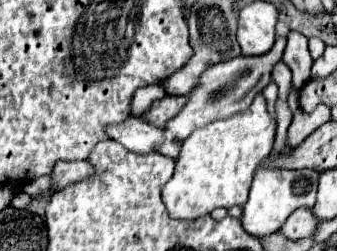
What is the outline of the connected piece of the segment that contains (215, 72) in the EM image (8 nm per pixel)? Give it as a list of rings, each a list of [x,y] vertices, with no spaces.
[[[278,35],[272,49],[268,53],[264,53],[264,55],[256,55],[256,57],[240,55],[240,57],[234,57],[230,61],[222,61],[220,65],[212,65],[210,69],[206,69],[202,73],[202,77],[200,77],[198,87],[188,95],[186,107],[172,121],[168,121],[168,125],[164,127],[166,135],[164,135],[162,145],[158,147],[158,153],[166,155],[170,159],[178,159],[184,139],[194,129],[206,127],[208,123],[212,123],[216,119],[228,119],[228,117],[232,117],[236,113],[246,111],[250,107],[252,99],[268,85],[270,73],[272,73],[274,65],[282,59],[284,47],[286,47],[286,37]]]

